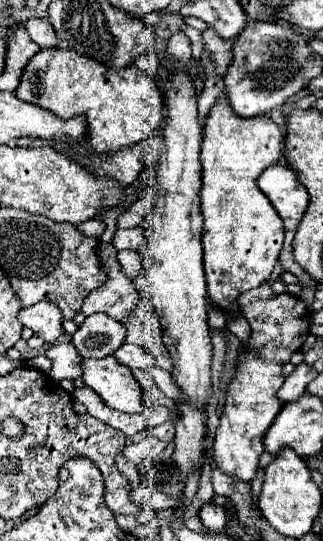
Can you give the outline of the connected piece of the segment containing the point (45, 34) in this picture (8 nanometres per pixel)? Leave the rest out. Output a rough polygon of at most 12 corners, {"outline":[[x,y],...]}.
{"outline":[[33,16],[25,22],[29,36],[41,48],[59,44],[47,18]]}

